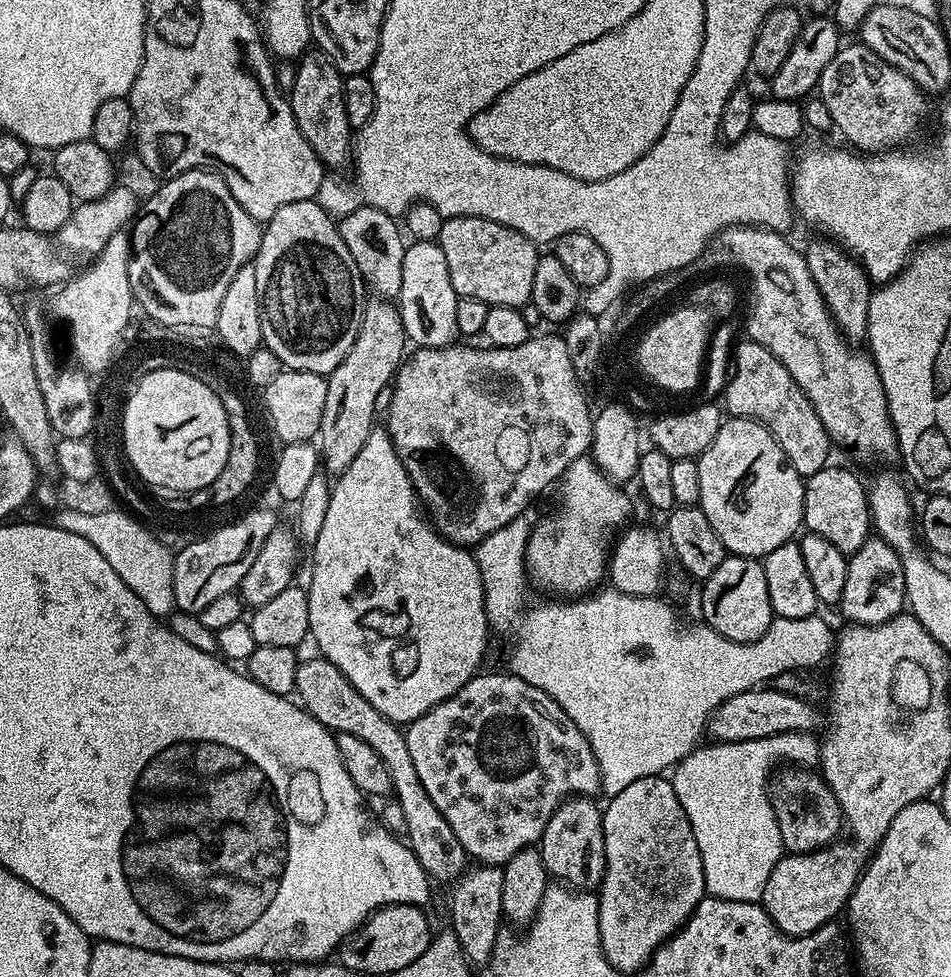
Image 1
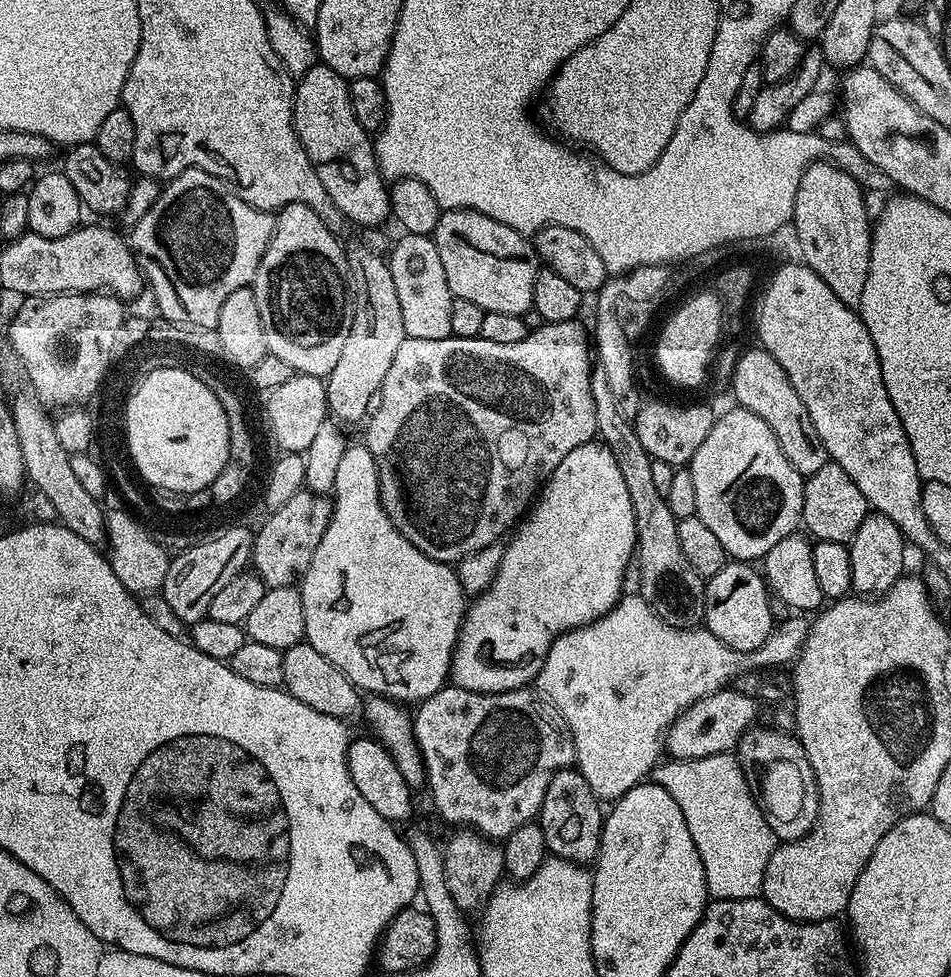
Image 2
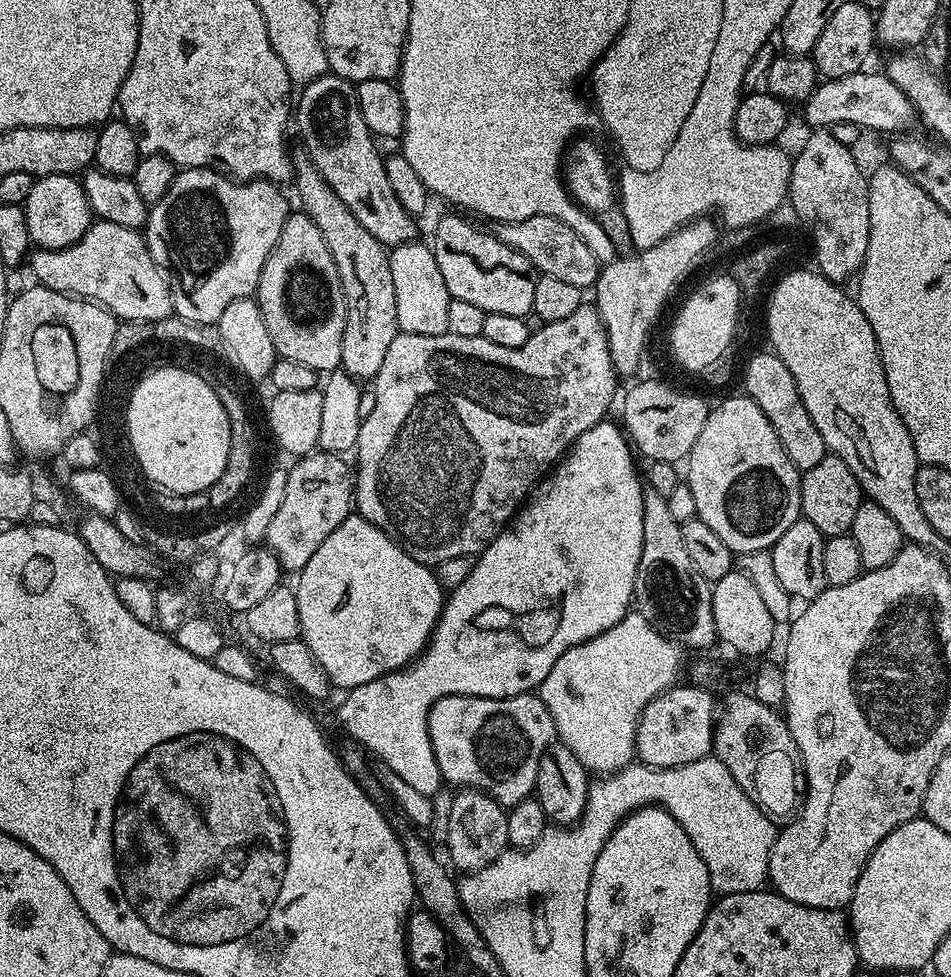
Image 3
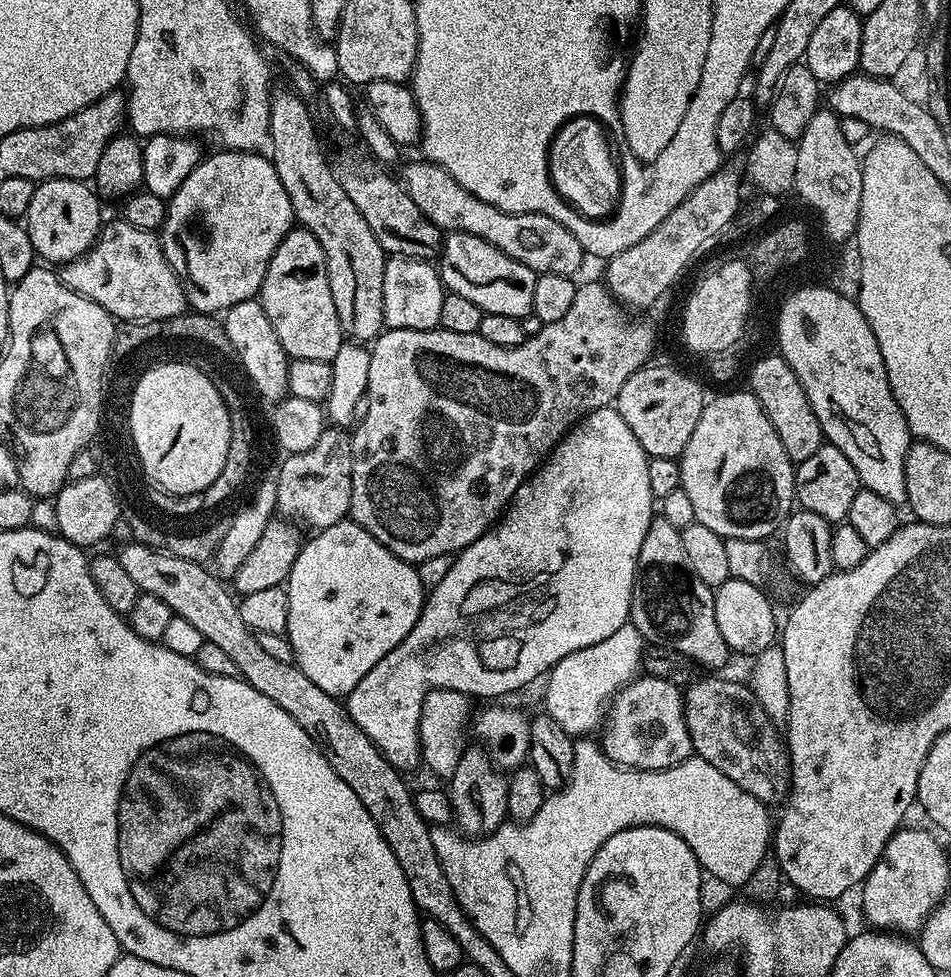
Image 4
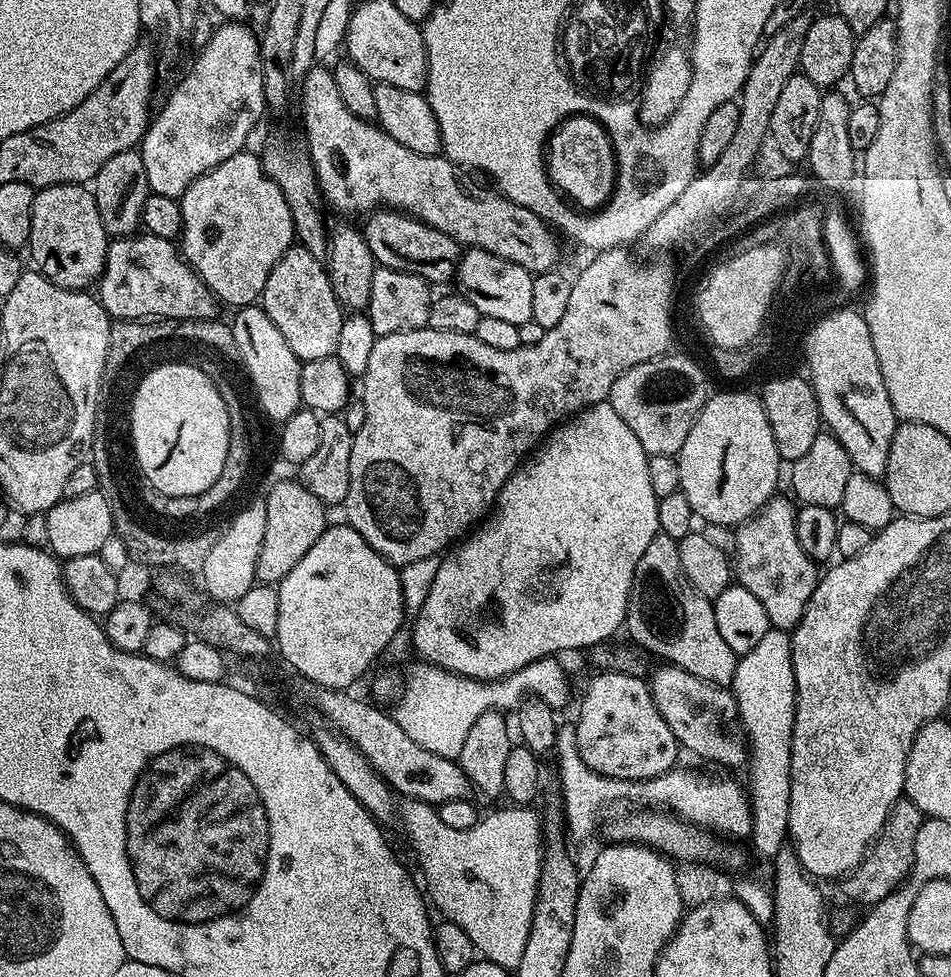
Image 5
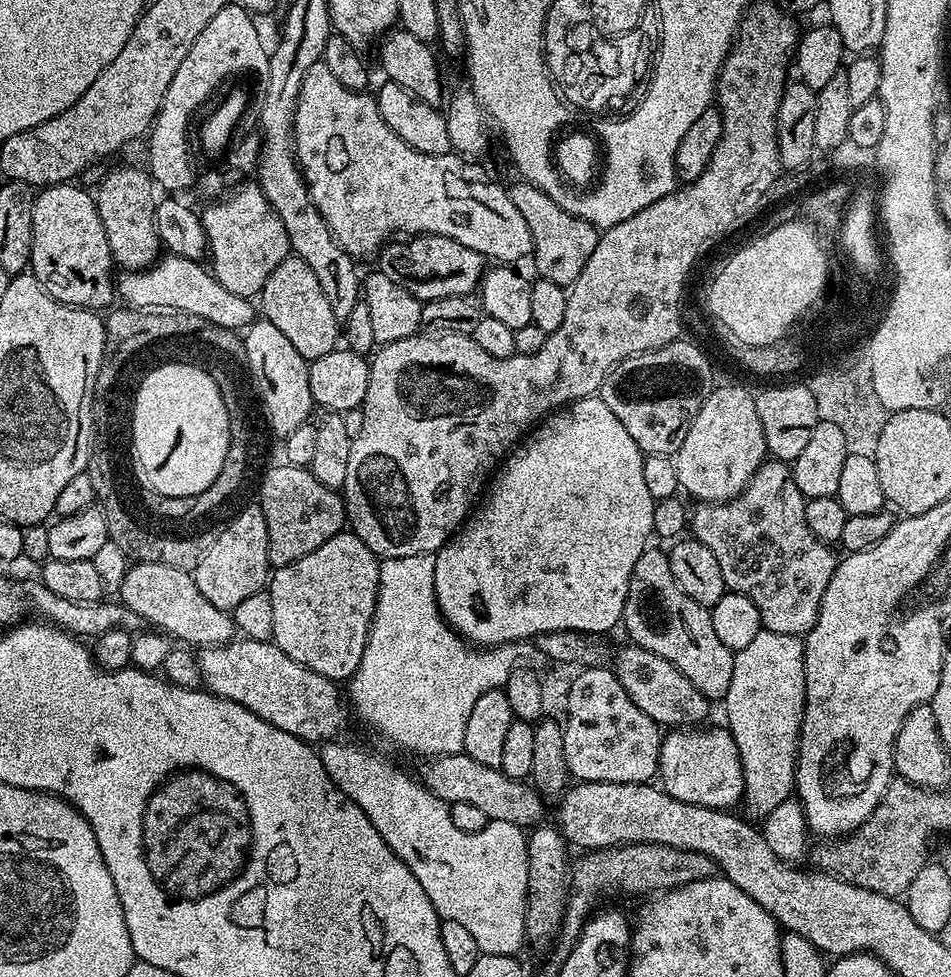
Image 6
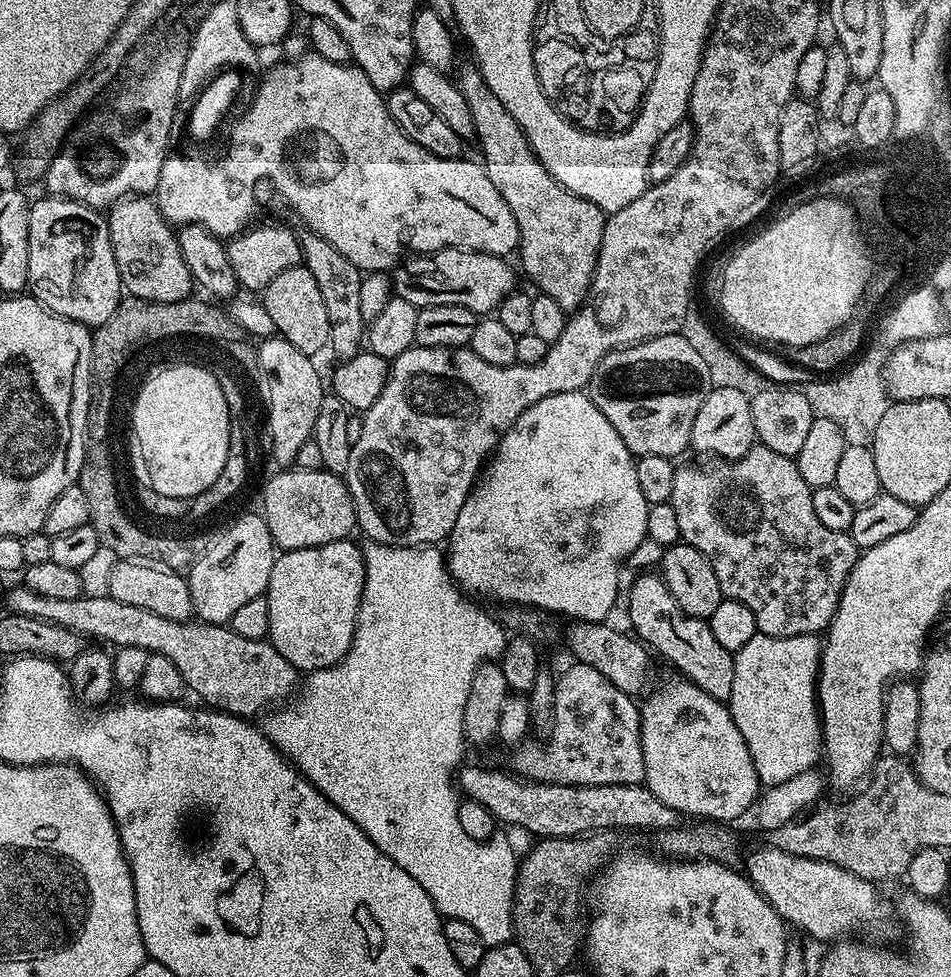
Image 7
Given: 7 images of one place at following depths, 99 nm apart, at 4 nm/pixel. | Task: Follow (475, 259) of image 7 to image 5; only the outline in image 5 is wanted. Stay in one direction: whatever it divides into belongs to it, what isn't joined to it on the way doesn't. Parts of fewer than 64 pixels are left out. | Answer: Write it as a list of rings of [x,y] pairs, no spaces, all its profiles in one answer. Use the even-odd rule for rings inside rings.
[[[386,207],[373,211],[365,220],[368,221],[362,224],[364,240],[370,246],[372,257],[379,267],[418,274],[418,278],[428,281],[432,286],[444,284],[447,280],[449,283],[455,277],[462,248],[454,238],[442,234],[442,230],[423,224],[403,210]]]

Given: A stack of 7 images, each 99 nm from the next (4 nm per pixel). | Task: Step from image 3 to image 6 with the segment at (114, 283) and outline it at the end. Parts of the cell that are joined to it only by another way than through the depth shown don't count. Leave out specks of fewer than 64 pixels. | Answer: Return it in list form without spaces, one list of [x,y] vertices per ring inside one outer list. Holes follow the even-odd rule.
[[[171,254],[161,255],[151,268],[143,268],[141,272],[121,271],[115,281],[114,292],[119,299],[120,296],[124,299],[121,301],[127,307],[173,308],[175,312],[198,314],[201,321],[235,333],[247,328],[258,316],[257,305],[249,297],[226,290],[226,286],[222,286],[222,282],[218,282],[201,261]]]

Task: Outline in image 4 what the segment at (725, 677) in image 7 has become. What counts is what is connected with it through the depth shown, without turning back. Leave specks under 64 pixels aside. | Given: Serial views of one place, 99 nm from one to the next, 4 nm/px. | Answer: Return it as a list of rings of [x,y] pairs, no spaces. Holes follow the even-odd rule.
[[[663,518],[653,519],[646,530],[646,538],[642,538],[642,550],[638,554],[634,586],[632,587],[632,611],[630,623],[634,625],[649,645],[669,648],[682,654],[693,665],[700,664],[704,670],[720,670],[730,657],[730,649],[726,638],[722,638],[722,630],[718,630],[718,618],[714,618],[714,592],[690,570],[690,562],[686,558],[686,549],[682,547],[680,529],[670,526]]]

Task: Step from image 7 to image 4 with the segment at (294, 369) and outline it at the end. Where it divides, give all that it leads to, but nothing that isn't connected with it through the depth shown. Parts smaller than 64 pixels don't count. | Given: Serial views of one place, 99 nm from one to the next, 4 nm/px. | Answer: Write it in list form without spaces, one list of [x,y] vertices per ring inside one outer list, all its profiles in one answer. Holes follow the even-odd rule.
[[[259,299],[235,304],[223,313],[222,325],[239,356],[239,367],[251,380],[255,395],[264,400],[272,400],[271,402],[283,400],[288,395],[290,358],[284,353],[282,342],[278,342],[278,334],[274,334],[274,326],[270,326],[270,318],[266,318],[266,310],[262,310]]]

